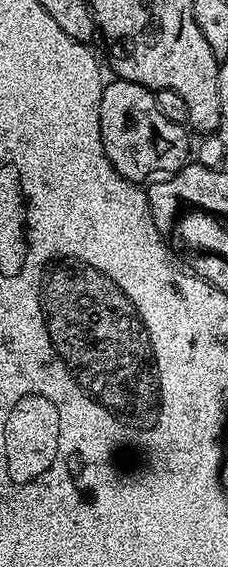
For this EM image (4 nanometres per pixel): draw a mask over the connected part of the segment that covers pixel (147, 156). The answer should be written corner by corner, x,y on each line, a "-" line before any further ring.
107,81
102,88
100,132
96,135
104,156
108,156
110,166
116,168
116,172
128,182
135,184
145,183
155,176
176,173
191,157
191,135
187,127
166,119
160,113
160,108
156,108
154,91
147,86
135,82
113,81

